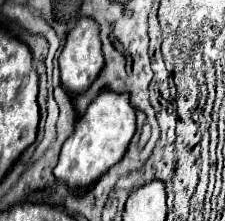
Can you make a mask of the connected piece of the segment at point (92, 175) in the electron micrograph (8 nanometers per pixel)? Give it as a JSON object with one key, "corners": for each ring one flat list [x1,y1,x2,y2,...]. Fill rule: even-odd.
{"corners":[[104,89,86,109,86,113,76,121,76,129,70,135,70,139,62,145,60,161,54,169,54,177,58,181,68,183,68,187,86,187,90,183,96,183,108,167,118,163,118,159,124,155,130,139,136,131,136,111,130,103,130,93,116,93,110,89]]}

